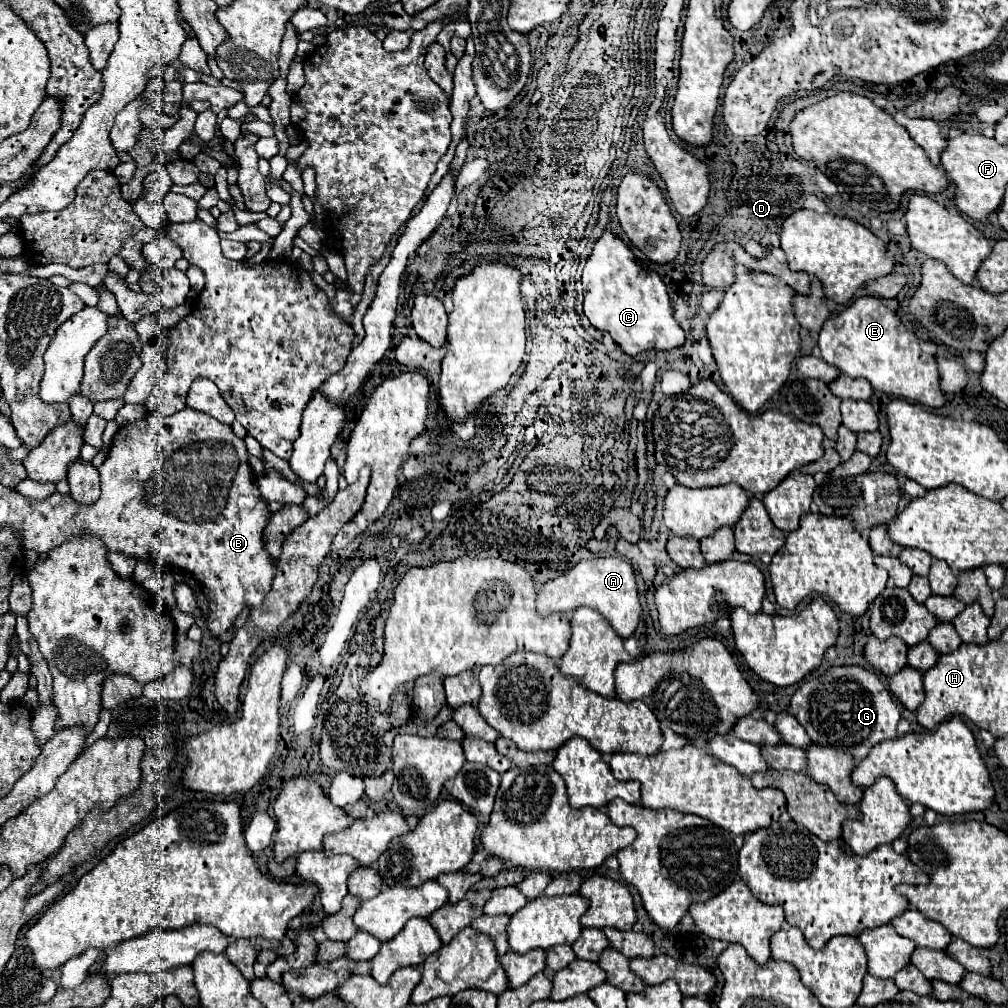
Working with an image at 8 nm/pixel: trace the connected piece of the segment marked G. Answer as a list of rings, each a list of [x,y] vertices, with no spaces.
[[[834,666],[826,674],[810,678],[792,696],[790,714],[806,728],[806,732],[814,744],[840,748],[846,754],[854,756],[858,762],[862,762],[862,758],[866,758],[870,754],[872,746],[876,746],[878,742],[884,742],[886,738],[898,738],[896,726],[900,722],[900,708],[898,708],[894,696],[872,670],[862,668],[862,666]]]

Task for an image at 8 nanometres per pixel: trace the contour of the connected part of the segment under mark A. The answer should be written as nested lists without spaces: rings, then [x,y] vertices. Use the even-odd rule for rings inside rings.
[[[620,556],[582,560],[572,570],[546,582],[538,594],[538,614],[542,616],[550,616],[554,612],[572,612],[580,606],[598,610],[622,638],[630,638],[638,628],[642,614],[632,564]]]

